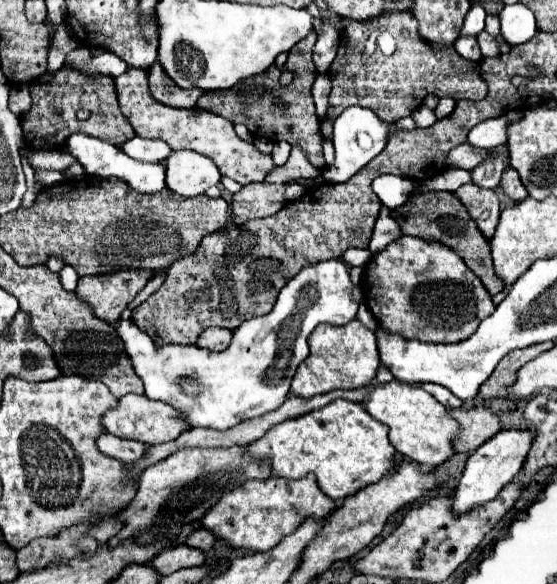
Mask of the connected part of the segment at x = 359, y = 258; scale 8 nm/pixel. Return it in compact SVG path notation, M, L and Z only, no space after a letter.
M349 248L349 250L343 254L343 260L345 260L349 266L363 266L363 264L367 264L369 258L371 258L371 252L369 252L369 250L361 250L361 248Z

